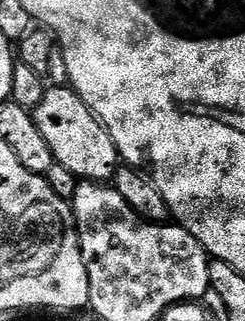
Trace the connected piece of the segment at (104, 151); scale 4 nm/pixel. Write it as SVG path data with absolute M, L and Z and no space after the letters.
M53 84L46 89L41 102L32 111L43 140L53 153L53 161L58 166L67 168L77 179L86 182L108 183L116 179L117 171L123 159L109 134L93 109L77 95L77 91L65 84Z

